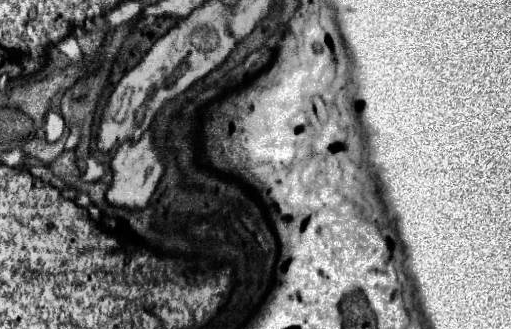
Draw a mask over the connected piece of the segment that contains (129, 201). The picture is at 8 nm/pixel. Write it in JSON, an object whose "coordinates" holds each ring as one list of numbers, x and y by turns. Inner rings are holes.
{"coordinates":[[145,132,139,142,135,144,123,144,117,148,113,160,111,160,111,172,113,180,111,186,105,194,107,204,115,208,125,208,125,210,143,210,149,204,149,198,153,196,159,178,163,176,163,162,161,162,161,152,153,146,151,132],[151,154,157,158,153,160]]}

